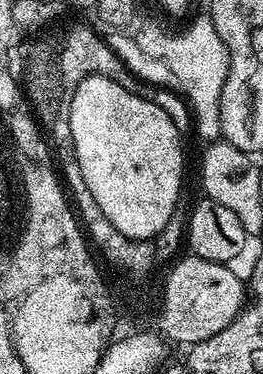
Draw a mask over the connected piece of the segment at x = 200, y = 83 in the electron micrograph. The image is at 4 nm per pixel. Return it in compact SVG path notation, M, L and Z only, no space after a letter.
M203 16L196 22L191 22L180 34L166 34L159 26L143 26L134 38L141 46L143 52L149 56L156 57L157 60L165 62L170 69L181 80L180 91L185 99L186 105L195 113L195 130L206 140L218 139L221 135L221 88L225 88L225 76L229 68L229 56L221 36L217 36L217 28L211 23L210 17Z

